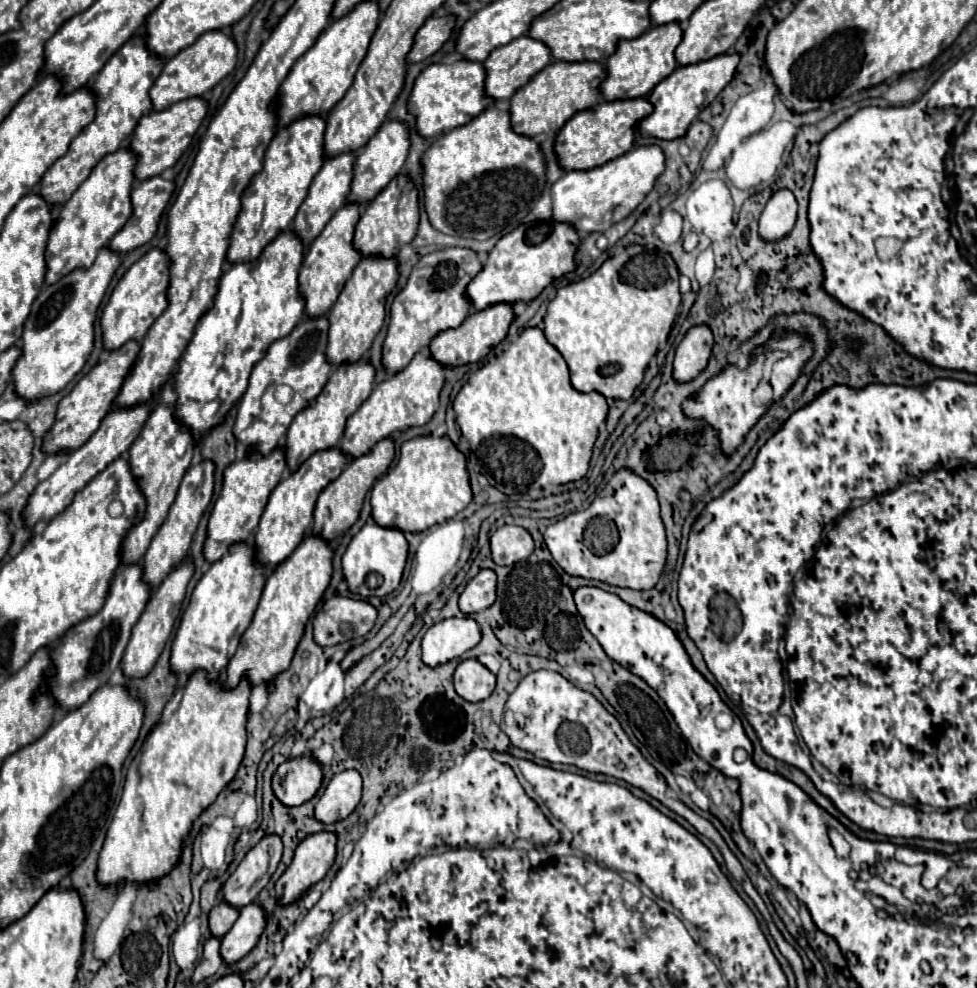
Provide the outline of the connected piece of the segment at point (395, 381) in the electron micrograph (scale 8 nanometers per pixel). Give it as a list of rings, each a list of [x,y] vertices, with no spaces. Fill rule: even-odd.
[[[427,349],[419,351],[403,371],[381,381],[367,397],[367,401],[357,409],[357,413],[353,413],[353,417],[347,419],[345,435],[339,445],[341,453],[361,457],[367,451],[371,451],[377,441],[387,439],[397,431],[425,425],[439,407],[439,391],[445,381],[443,373],[445,369],[431,359]]]

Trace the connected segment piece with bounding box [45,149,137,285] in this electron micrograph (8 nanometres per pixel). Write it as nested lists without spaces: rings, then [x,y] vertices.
[[[119,149],[111,155],[105,155],[95,165],[93,173],[79,185],[73,197],[63,205],[63,209],[57,211],[45,247],[45,285],[53,285],[53,281],[59,281],[61,277],[65,277],[65,273],[71,273],[73,269],[89,269],[99,249],[109,245],[109,237],[113,237],[113,233],[117,233],[117,229],[121,229],[121,225],[129,221],[129,193],[135,181],[135,163],[137,157],[129,149]]]

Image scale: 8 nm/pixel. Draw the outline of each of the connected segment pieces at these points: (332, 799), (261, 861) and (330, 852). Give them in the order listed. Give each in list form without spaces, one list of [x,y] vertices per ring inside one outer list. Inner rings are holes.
[[[355,769],[337,773],[321,799],[315,805],[315,817],[321,823],[335,823],[345,819],[361,799],[361,775]]]
[[[279,835],[263,837],[239,863],[235,873],[223,887],[223,899],[235,907],[245,907],[257,899],[259,891],[269,883],[281,861],[283,845]]]
[[[331,831],[311,833],[295,849],[289,869],[275,885],[279,903],[287,905],[301,897],[305,889],[325,877],[337,855],[337,835]]]

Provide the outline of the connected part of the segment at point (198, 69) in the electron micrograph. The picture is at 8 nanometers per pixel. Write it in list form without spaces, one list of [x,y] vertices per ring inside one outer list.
[[[221,31],[203,33],[193,45],[185,47],[183,51],[179,51],[175,57],[171,57],[163,65],[161,75],[157,77],[157,81],[151,87],[153,109],[163,111],[177,101],[201,97],[209,89],[213,89],[223,77],[227,77],[235,69],[235,63],[237,63],[237,47],[229,35],[225,35]]]

